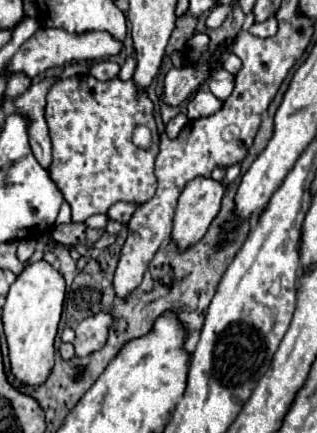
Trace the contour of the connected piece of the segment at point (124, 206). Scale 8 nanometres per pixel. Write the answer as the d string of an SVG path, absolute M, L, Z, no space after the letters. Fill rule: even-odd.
M127 202L113 204L113 206L107 210L107 218L109 218L109 220L119 220L121 224L127 224L127 220L131 218L131 214L133 214L135 208L137 208L135 204L127 204Z

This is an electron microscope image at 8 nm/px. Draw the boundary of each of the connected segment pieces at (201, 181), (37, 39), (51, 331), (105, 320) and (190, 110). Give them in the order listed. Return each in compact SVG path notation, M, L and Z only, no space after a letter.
M195 178L183 188L171 232L171 240L179 244L179 248L191 248L203 238L221 208L223 194L225 186L211 178Z
M39 28L35 32L35 36L31 36L29 40L25 40L21 44L21 48L13 54L13 58L7 62L5 72L9 76L13 74L25 74L27 78L35 78L39 74L43 74L49 68L55 66L65 66L71 60L99 60L99 58L109 58L119 54L121 50L121 42L115 40L113 36L109 36L107 32L87 32L87 34L69 34L65 30L57 30L57 28Z
M45 260L25 266L25 270L11 284L7 302L3 306L3 332L9 346L9 362L13 376L25 386L39 386L53 368L53 340L63 312L65 280Z
M99 312L87 320L83 320L77 328L75 328L75 354L77 356L89 356L91 352L97 352L99 348L103 348L103 344L107 342L107 332L113 324L113 314L111 312Z
M201 88L195 92L195 96L187 104L187 118L197 120L203 116L211 116L219 112L219 108L221 108L221 100L217 100L207 88Z

